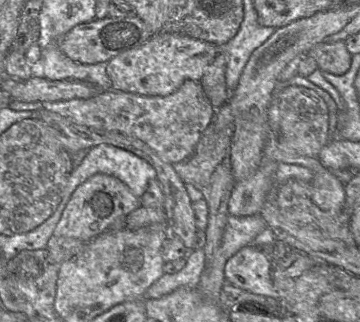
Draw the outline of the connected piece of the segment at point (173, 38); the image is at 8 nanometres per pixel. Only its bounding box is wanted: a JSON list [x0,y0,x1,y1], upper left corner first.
[107,34,219,96]

